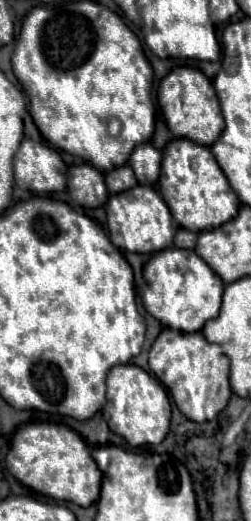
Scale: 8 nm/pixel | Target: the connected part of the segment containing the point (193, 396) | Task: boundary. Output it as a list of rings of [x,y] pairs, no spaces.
[[[163,329],[149,351],[149,367],[153,375],[171,393],[177,409],[195,423],[215,419],[231,397],[229,387],[229,359],[221,347],[209,343],[201,333],[179,333]]]

